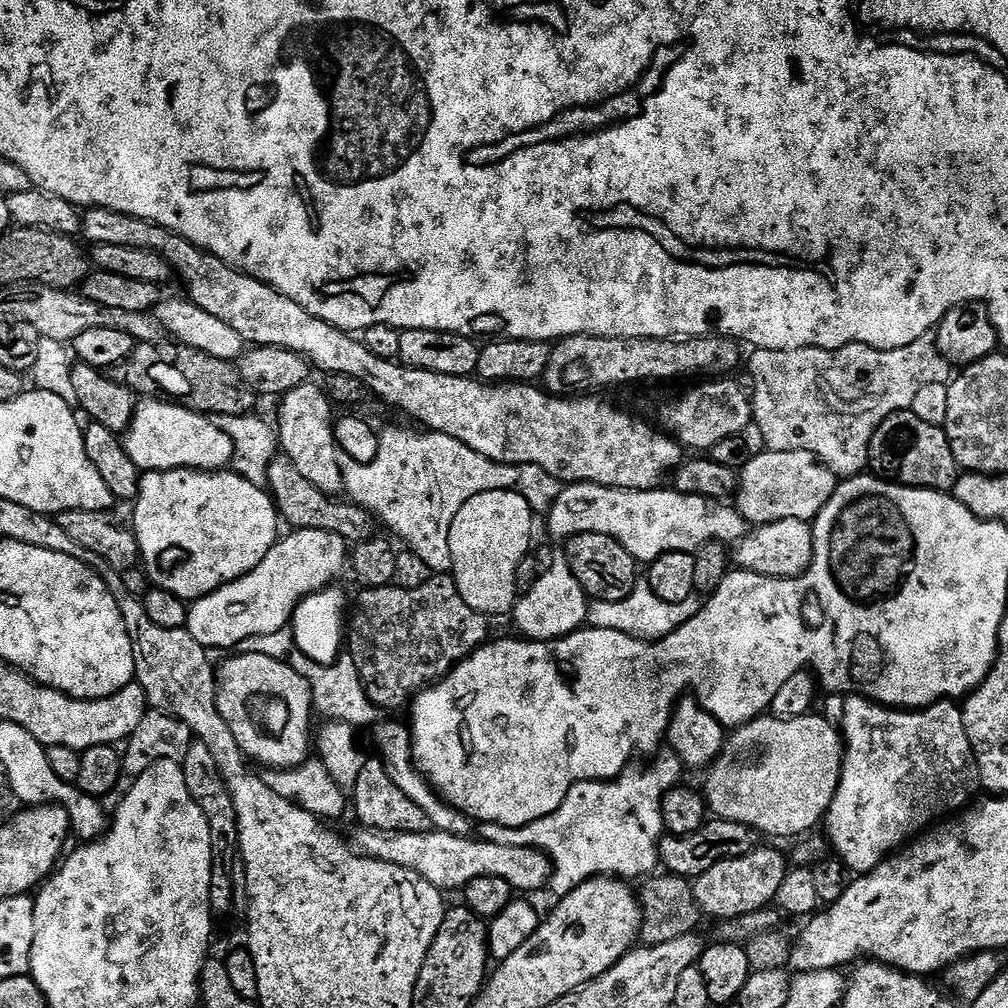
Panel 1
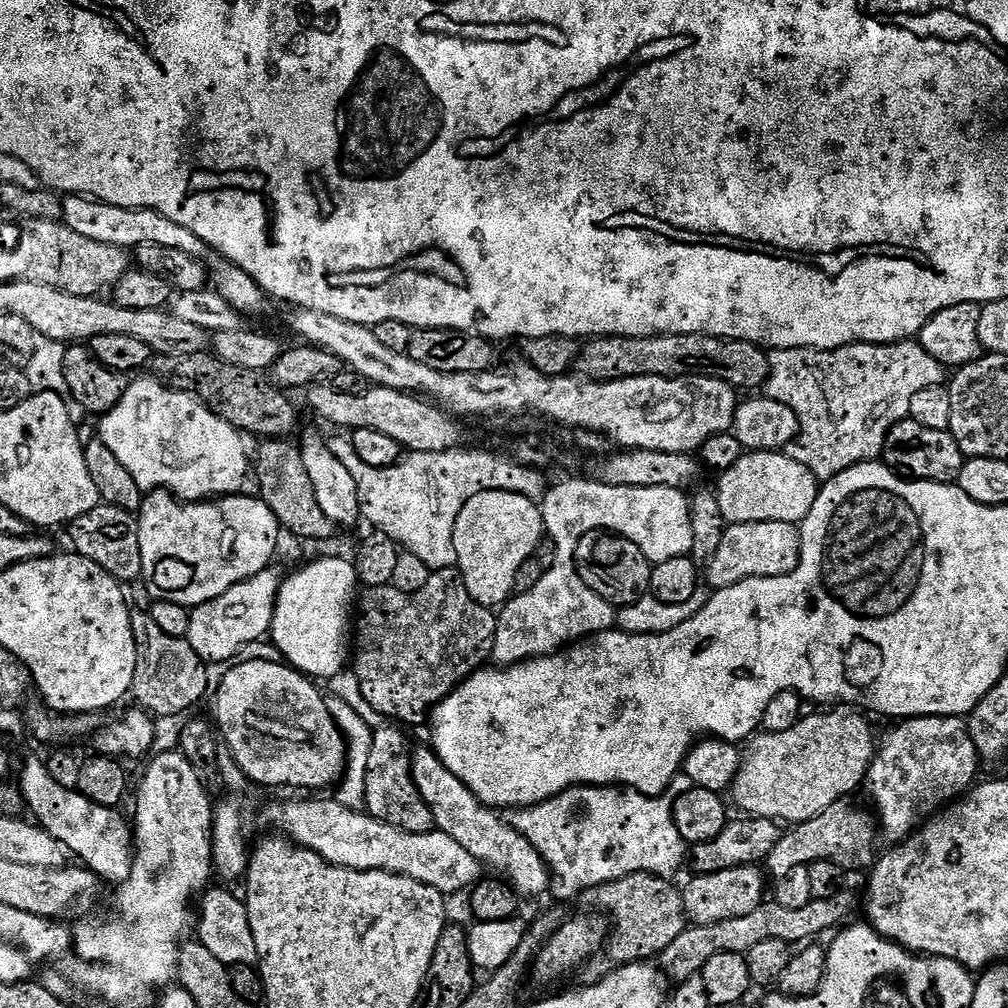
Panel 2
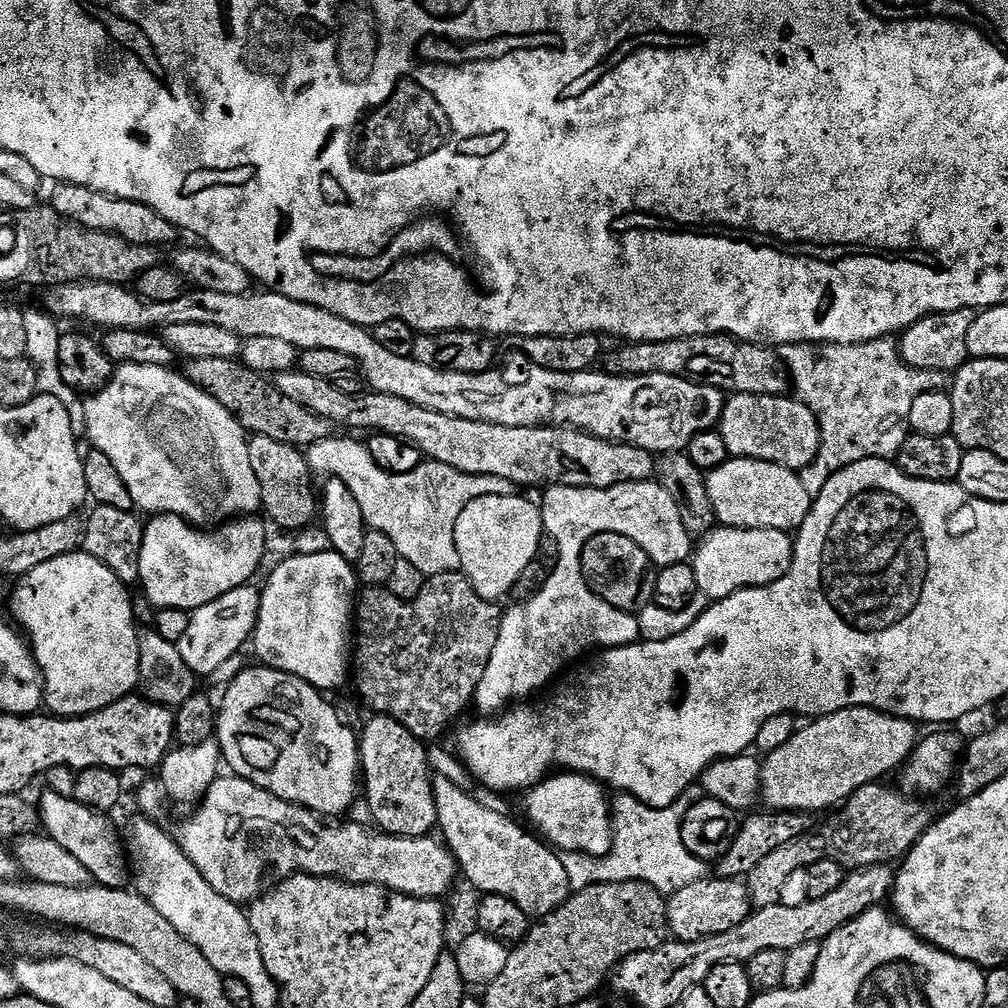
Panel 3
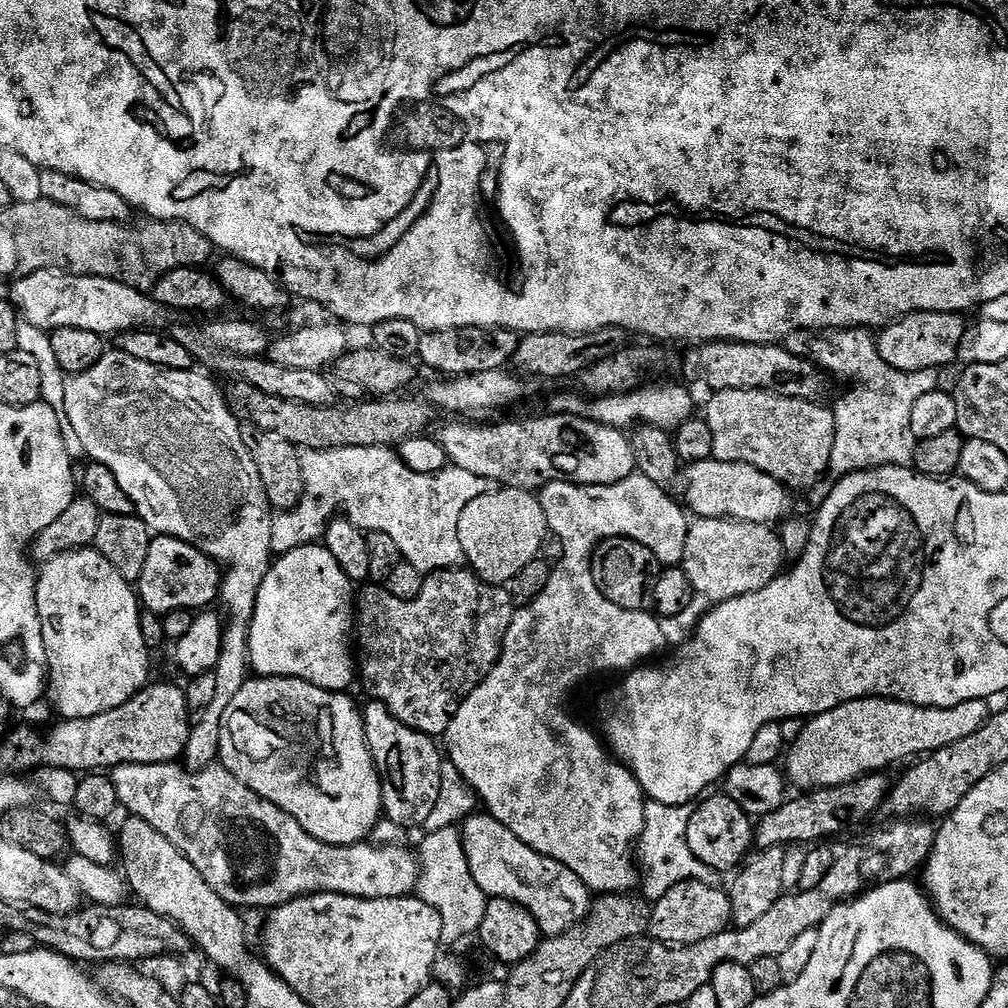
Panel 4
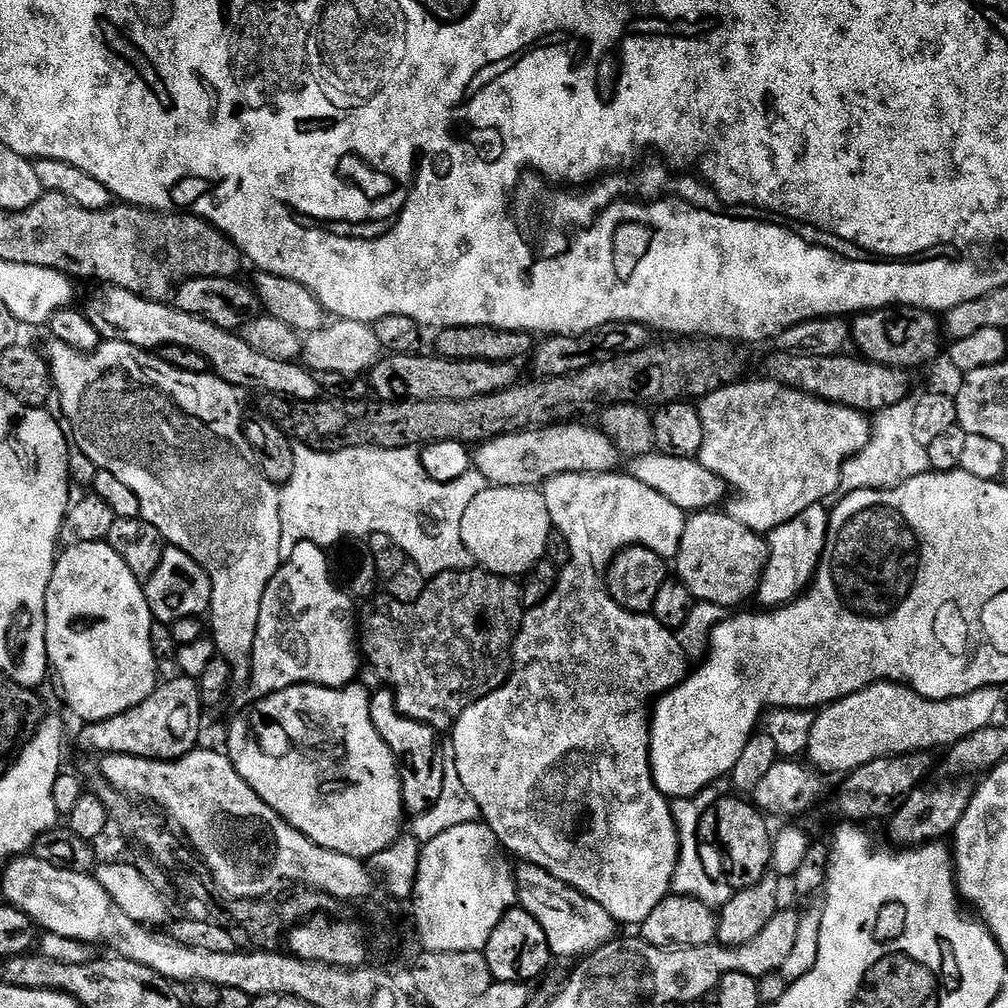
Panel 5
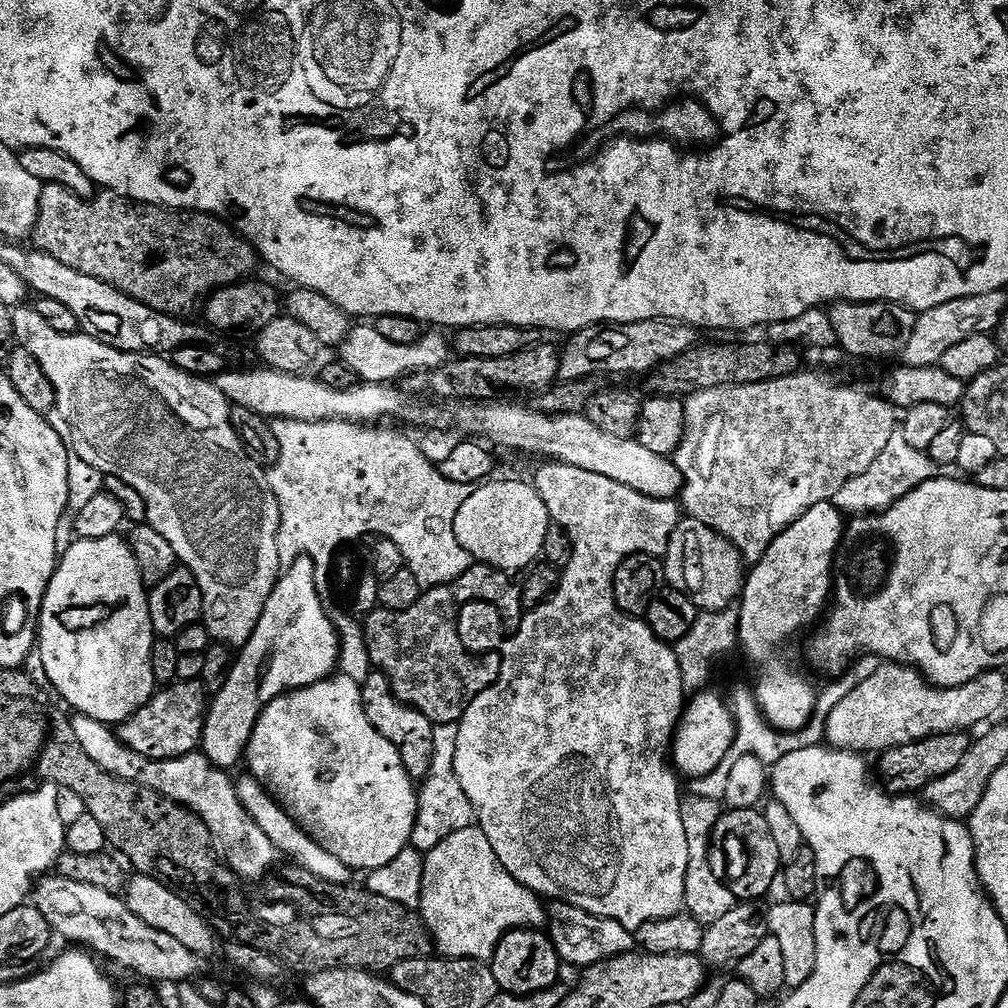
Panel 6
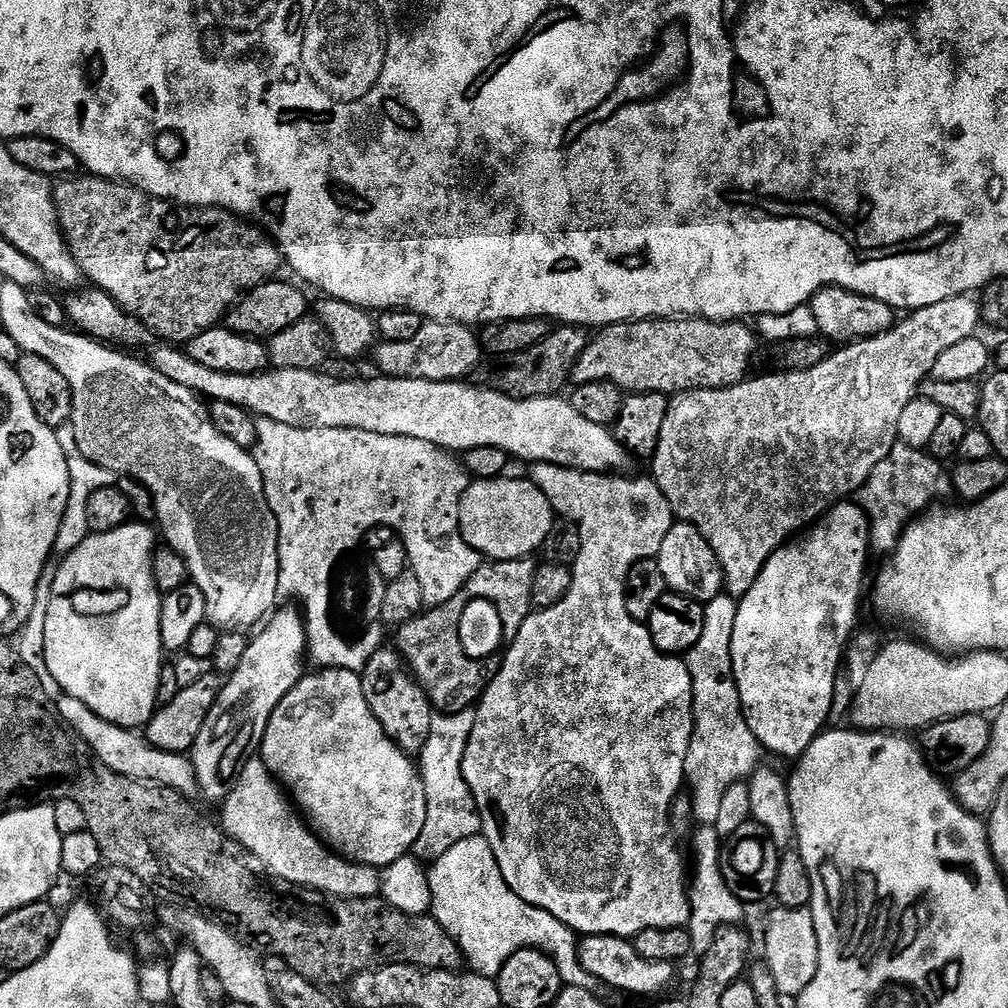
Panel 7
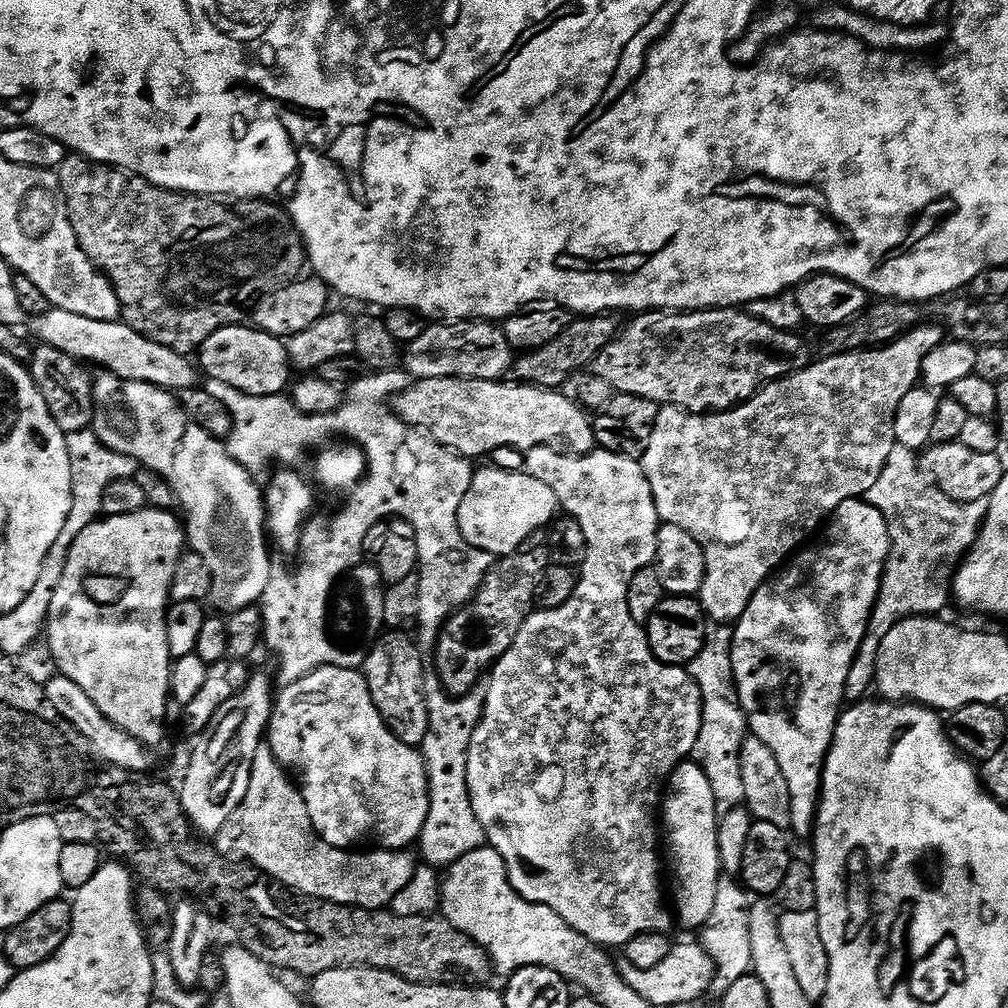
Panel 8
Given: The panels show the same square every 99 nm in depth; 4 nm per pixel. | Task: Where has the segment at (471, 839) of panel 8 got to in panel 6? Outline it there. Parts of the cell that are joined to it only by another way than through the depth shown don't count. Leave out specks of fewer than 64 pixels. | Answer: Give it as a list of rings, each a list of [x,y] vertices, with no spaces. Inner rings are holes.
[[[459,723],[437,724],[434,727],[434,758],[428,778],[418,792],[420,808],[416,812],[416,828],[412,832],[411,842],[411,847],[422,853],[434,850],[440,842],[450,838],[450,834],[473,827],[476,820],[474,806],[470,798],[466,798],[466,790],[462,790],[462,782],[458,782],[458,774],[454,770],[459,729]]]

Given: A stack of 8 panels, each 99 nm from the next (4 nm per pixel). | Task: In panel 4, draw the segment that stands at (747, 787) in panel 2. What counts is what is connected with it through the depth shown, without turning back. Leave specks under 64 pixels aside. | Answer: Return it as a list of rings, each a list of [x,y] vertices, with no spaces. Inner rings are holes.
[[[871,696],[870,698],[862,698],[854,702],[846,702],[842,706],[838,706],[834,710],[830,710],[821,716],[811,717],[801,727],[800,733],[796,740],[791,741],[790,747],[786,752],[786,761],[788,760],[788,768],[786,767],[786,780],[789,785],[792,784],[796,790],[815,790],[818,788],[833,788],[834,786],[842,786],[846,782],[854,782],[860,776],[869,776],[872,772],[884,772],[888,770],[891,764],[896,764],[899,760],[904,760],[907,756],[911,758],[923,758],[931,753],[948,748],[954,742],[962,742],[962,738],[970,738],[970,734],[974,734],[978,729],[988,721],[990,715],[989,701],[986,700],[971,700],[970,702],[962,702],[962,706],[950,706],[949,708],[923,708],[922,706],[914,706],[906,702],[898,702],[897,700],[887,700],[881,696]]]

